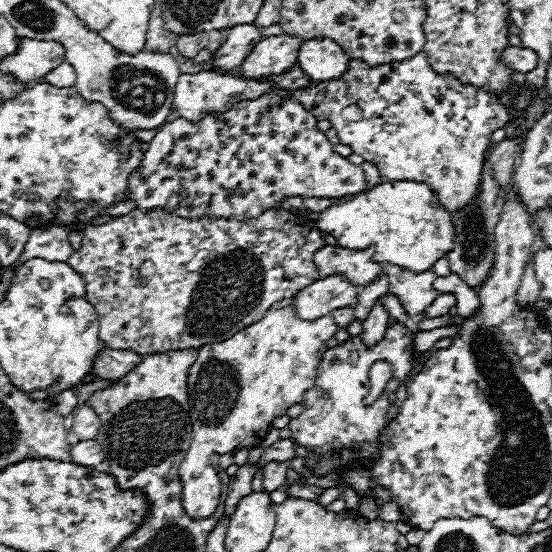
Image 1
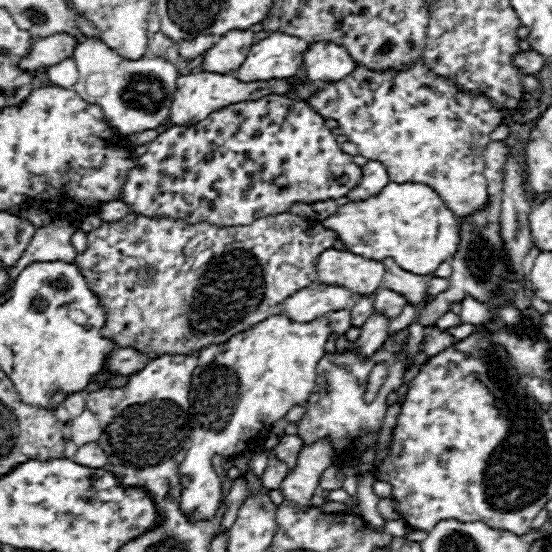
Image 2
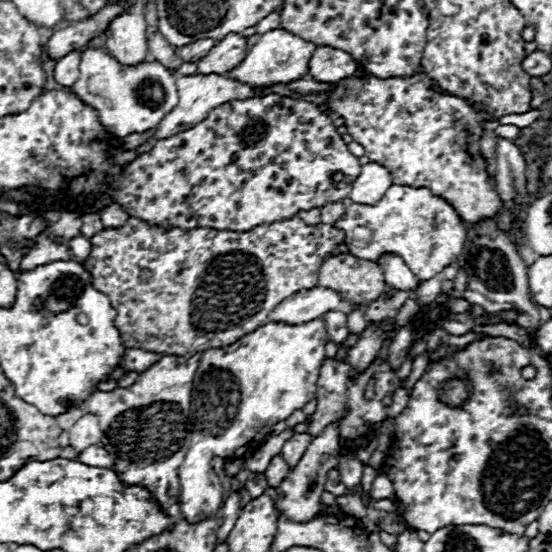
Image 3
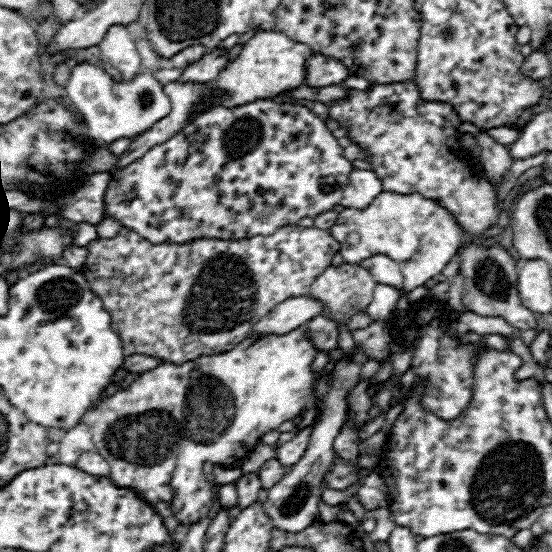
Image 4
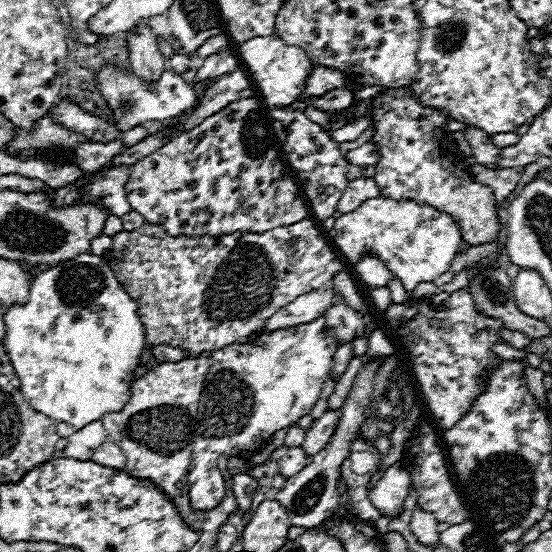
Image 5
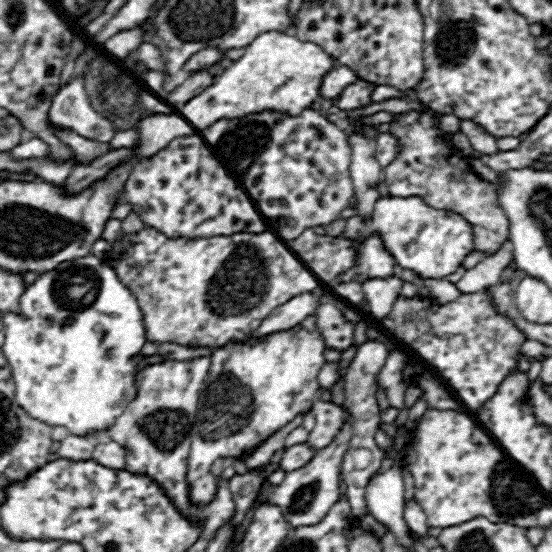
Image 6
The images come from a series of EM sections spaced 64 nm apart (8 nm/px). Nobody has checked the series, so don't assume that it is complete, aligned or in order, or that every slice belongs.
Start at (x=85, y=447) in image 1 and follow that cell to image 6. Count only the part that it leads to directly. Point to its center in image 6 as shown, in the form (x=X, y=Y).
(x=112, y=455)

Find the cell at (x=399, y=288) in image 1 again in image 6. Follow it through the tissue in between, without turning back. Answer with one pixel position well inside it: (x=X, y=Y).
(x=375, y=261)

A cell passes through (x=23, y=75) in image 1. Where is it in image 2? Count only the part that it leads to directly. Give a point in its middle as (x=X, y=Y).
(x=45, y=54)

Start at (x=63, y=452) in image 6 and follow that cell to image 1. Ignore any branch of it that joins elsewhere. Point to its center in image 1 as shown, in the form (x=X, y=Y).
(x=87, y=425)

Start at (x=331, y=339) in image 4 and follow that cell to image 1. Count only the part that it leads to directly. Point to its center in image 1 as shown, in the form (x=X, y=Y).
(x=342, y=317)

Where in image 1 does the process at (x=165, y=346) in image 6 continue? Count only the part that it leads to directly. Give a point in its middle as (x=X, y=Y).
(x=114, y=364)

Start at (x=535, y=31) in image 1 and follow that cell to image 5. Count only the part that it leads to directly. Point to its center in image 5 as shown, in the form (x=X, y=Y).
(x=549, y=1)

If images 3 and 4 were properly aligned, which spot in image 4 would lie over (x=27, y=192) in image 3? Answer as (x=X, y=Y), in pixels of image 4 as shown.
(x=17, y=198)

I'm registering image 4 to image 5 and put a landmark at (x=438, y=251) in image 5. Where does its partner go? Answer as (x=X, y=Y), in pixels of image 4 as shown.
(x=444, y=246)

